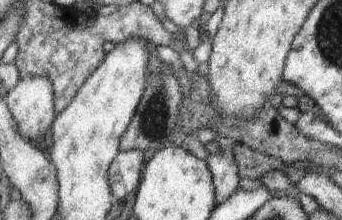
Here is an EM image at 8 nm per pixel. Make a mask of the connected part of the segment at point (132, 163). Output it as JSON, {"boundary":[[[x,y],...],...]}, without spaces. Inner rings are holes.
{"boundary":[[[138,149],[119,151],[110,163],[108,185],[116,200],[123,200],[126,195],[135,193],[142,179],[144,152]]]}

